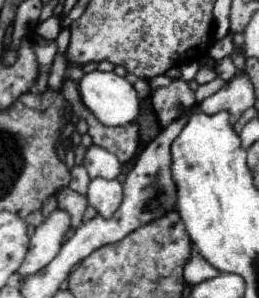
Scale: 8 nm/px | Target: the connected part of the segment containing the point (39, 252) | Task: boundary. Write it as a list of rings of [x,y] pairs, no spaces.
[[[54,210],[44,220],[44,224],[36,228],[34,236],[30,238],[28,256],[22,262],[20,270],[16,272],[18,280],[26,278],[28,274],[40,272],[44,266],[48,266],[48,262],[52,262],[52,258],[56,258],[68,228],[70,228],[70,216],[64,210]]]

